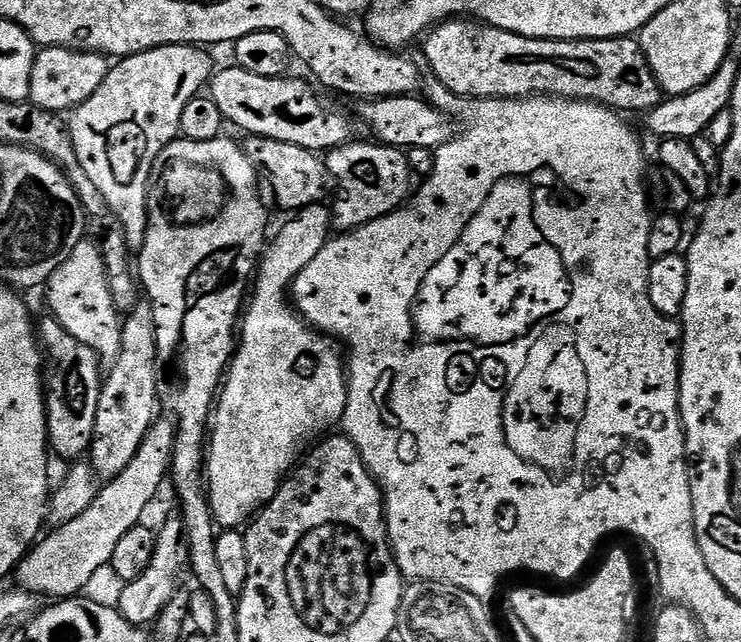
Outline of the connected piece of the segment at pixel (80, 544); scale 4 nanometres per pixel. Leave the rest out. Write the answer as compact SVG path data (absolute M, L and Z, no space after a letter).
M157 418L150 426L150 430L146 434L146 438L142 442L138 454L130 462L130 466L126 466L126 470L122 470L122 474L118 474L118 478L107 481L99 489L97 496L94 498L94 502L90 506L86 506L86 510L82 514L78 514L78 518L67 520L66 523L53 527L53 532L50 533L51 531L49 531L29 551L28 555L20 561L14 573L15 579L20 579L19 587L23 591L33 593L40 598L43 598L43 596L52 596L48 598L79 597L83 593L80 591L103 568L105 571L111 565L112 555L114 554L114 549L118 546L118 541L131 528L137 527L143 521L140 519L143 518L144 511L151 506L152 499L160 492L160 487L166 484L166 477L169 475L172 467L172 451L174 450L175 441L175 423L168 418Z

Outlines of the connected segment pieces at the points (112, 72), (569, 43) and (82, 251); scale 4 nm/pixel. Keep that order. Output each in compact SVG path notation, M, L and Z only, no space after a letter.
M171 44L154 50L139 52L133 56L117 59L111 65L98 90L86 98L77 108L73 108L66 120L68 137L72 139L74 154L90 177L90 182L98 186L98 194L106 198L108 208L118 218L126 234L129 249L138 250L144 245L144 232L148 228L148 189L152 183L152 163L156 156L173 140L180 136L182 110L195 96L201 95L200 88L209 83L214 75L212 60L205 49L190 44Z
M453 18L436 25L423 37L424 56L432 67L431 75L453 97L460 98L531 98L546 96L561 100L586 100L621 113L647 114L660 105L662 89L650 70L650 62L636 38L618 40L531 40L506 30L492 28L471 18Z
M91 239L80 240L78 246L74 246L74 254L70 254L70 258L66 262L62 262L62 266L58 266L58 270L54 270L54 274L48 279L46 291L48 291L48 304L52 307L51 315L60 324L60 327L65 328L74 338L78 338L78 342L90 346L90 350L94 350L105 361L111 362L120 353L122 316L116 311L112 301L112 295L108 289L108 277L104 275L104 262L97 256L97 249Z

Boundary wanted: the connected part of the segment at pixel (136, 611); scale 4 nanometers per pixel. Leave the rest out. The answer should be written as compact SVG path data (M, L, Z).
M180 518L168 520L156 532L154 558L150 558L150 566L146 574L127 581L120 592L118 607L126 622L148 626L162 614L166 605L178 594L176 588L180 584L180 575L186 572L188 562L188 538L184 535L184 521Z

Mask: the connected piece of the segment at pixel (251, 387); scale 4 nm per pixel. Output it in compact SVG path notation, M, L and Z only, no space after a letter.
M323 203L311 204L297 211L291 218L293 220L284 224L286 235L300 236L303 232L308 233L293 244L269 243L261 255L254 273L250 301L242 316L238 347L214 405L210 447L206 452L206 487L215 523L224 530L239 529L245 522L251 521L260 509L266 507L276 497L280 485L297 467L301 457L309 451L310 445L331 433L335 429L332 427L335 424L337 427L343 421L346 410L346 360L337 341L316 331L303 316L294 311L290 303L290 289L298 271L298 263L292 256L314 257L324 249L326 236L323 236L323 232L329 231L330 212Z

